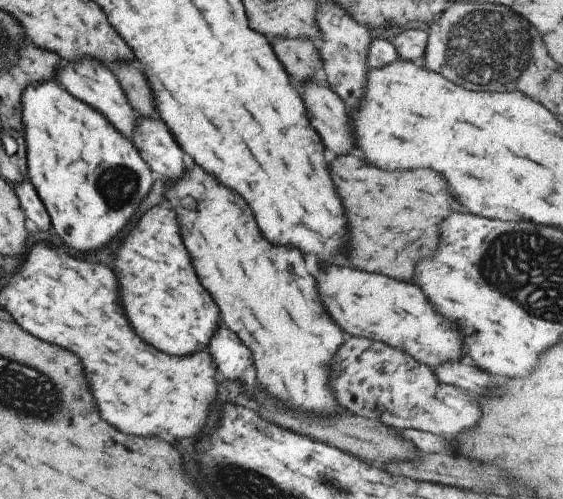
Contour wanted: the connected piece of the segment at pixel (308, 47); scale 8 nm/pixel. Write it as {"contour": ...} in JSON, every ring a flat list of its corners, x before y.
{"contour":[[279,38,275,39,273,53,283,63,285,71,299,81,313,77,313,73,320,67,315,43,309,38]]}

